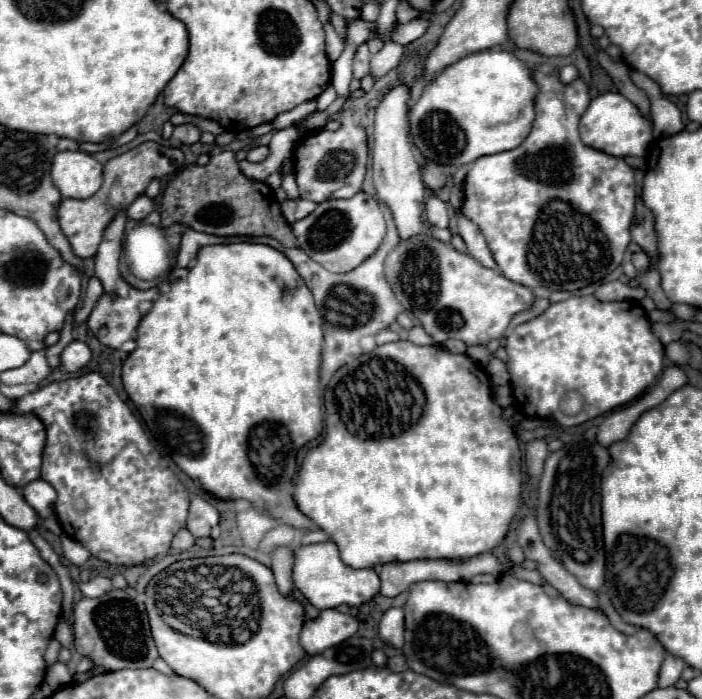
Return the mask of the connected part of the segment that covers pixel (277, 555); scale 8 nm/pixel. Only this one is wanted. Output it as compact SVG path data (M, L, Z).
M276 548L272 554L272 572L276 576L276 586L282 596L290 596L294 592L292 584L292 552L290 548Z

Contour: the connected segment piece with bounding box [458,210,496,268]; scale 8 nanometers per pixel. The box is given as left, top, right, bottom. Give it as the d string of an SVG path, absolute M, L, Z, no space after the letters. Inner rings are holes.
M458 210L458 234L466 242L470 256L474 256L486 268L496 268L496 262L486 246L486 240L482 236L480 228L472 220L468 220L460 210Z

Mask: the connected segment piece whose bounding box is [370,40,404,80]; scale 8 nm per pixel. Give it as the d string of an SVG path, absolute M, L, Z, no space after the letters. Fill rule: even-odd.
M394 40L386 42L384 48L378 54L374 54L372 60L370 60L370 68L372 68L370 74L372 74L372 78L378 80L384 74L388 74L392 68L396 68L400 58L402 58L402 54L404 54L404 46L396 44Z

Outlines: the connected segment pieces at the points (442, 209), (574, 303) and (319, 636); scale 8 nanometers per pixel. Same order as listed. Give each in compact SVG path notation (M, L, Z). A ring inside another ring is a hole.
M432 194L432 196L426 200L426 218L428 218L428 222L434 224L436 228L448 228L448 224L450 224L448 206L446 206L436 194Z
M572 296L568 300L550 304L542 314L518 324L508 334L506 352L516 408L526 416L538 416L540 398L540 418L556 418L556 422L566 428L578 426L590 418L596 418L616 406L634 400L656 382L664 366L664 346L650 332L650 320L642 304L636 300L600 302L596 296ZM570 390L578 390L584 398L584 410L576 416L566 416L558 406L560 396Z
M328 608L320 612L316 620L310 620L302 626L300 646L312 656L316 652L324 652L332 644L340 644L346 638L358 632L358 620L350 614L342 614L336 608Z

